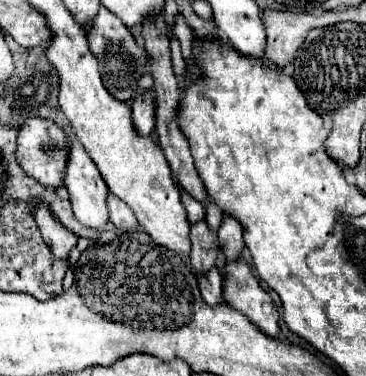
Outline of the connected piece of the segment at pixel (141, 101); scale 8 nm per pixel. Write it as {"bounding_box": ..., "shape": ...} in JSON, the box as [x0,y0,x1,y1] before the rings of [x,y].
{"bounding_box":[131,90,155,136],"shape":[[[153,90],[143,92],[131,104],[131,120],[137,136],[149,136],[155,130],[155,94]]]}

